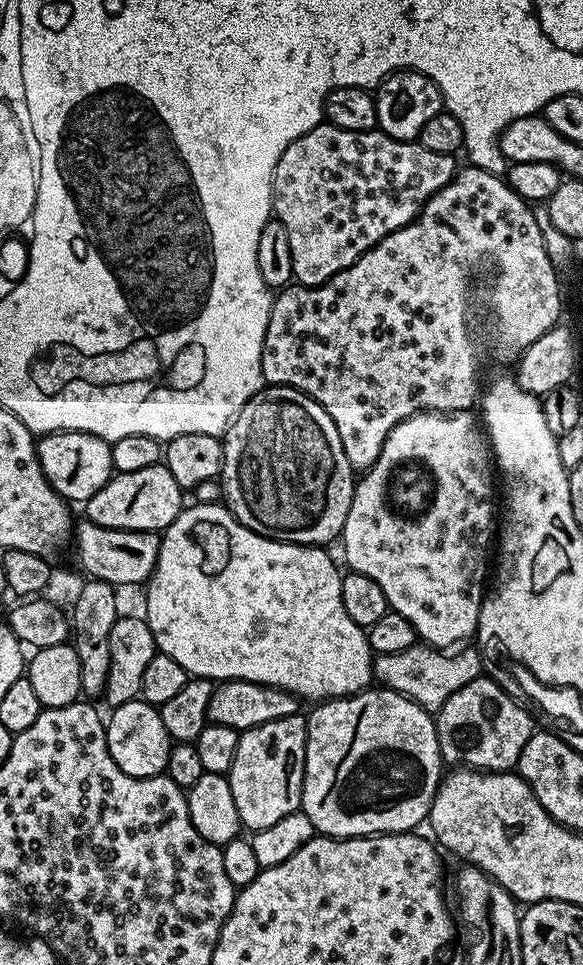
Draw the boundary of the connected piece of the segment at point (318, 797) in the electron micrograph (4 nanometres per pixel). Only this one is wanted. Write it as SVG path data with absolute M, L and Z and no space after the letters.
M369 686L362 692L355 692L352 696L341 696L339 698L333 698L331 700L325 700L323 702L317 703L316 708L312 713L307 713L306 719L308 722L308 741L306 742L306 754L304 755L304 789L300 795L300 803L302 805L302 811L308 815L310 822L312 823L313 829L317 833L323 834L325 836L331 836L333 838L363 838L365 836L379 836L381 834L387 834L389 832L410 832L419 829L419 824L422 825L427 821L428 811L432 808L432 803L434 802L434 794L438 790L442 779L442 757L440 754L440 747L438 746L438 734L436 733L436 722L433 713L428 712L420 704L416 704L415 701L409 696L404 696L402 693L395 692L392 688L385 686Z

